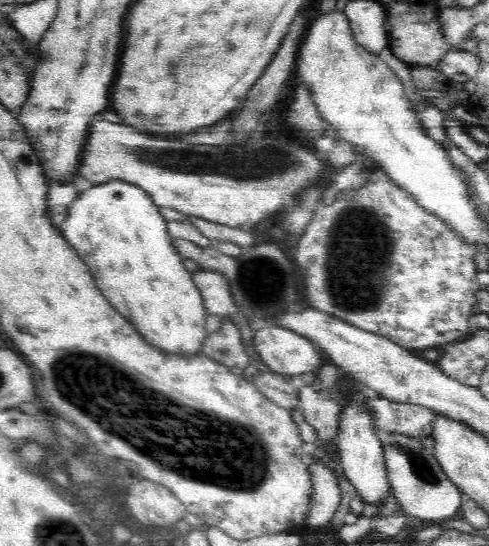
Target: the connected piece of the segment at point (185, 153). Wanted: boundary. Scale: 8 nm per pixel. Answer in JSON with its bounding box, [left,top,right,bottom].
[78,117,370,229]

